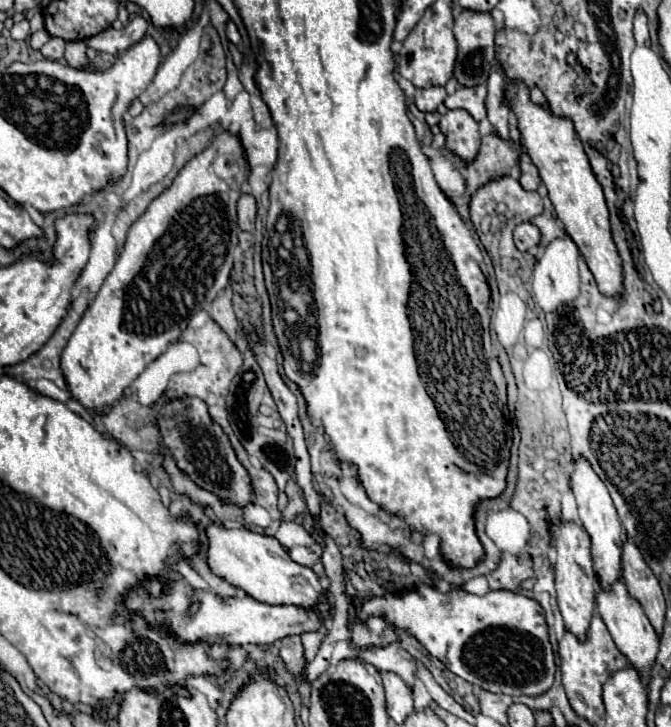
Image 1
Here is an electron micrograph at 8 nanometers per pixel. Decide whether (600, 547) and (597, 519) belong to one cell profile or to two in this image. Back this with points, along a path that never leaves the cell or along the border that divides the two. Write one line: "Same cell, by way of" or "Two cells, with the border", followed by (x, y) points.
Same cell, by way of (602, 533)

